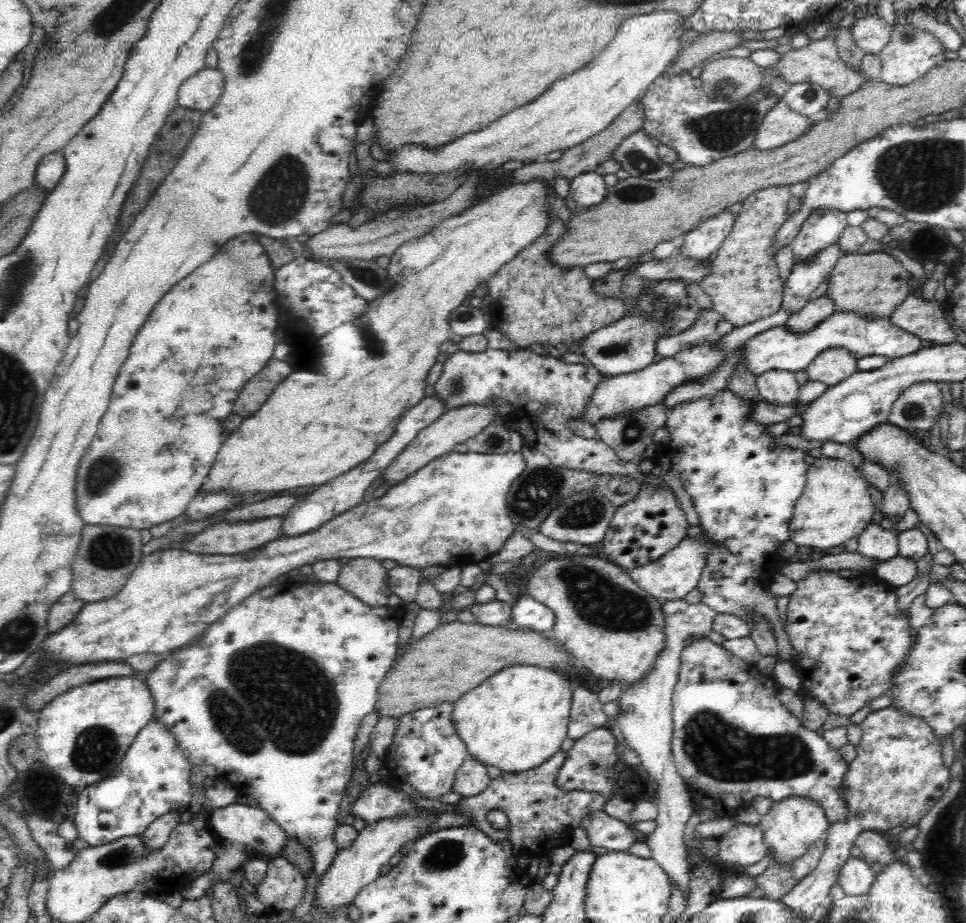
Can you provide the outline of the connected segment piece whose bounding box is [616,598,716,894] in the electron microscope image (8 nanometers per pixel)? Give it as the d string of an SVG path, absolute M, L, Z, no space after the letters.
M674 598L660 602L664 615L663 650L659 651L651 670L634 684L626 686L618 698L618 716L616 722L624 737L626 748L636 752L642 768L646 770L647 779L656 785L656 798L653 802L657 806L656 827L647 835L647 844L651 848L652 858L666 871L666 874L686 894L690 880L690 867L686 861L686 847L684 847L684 828L686 822L694 813L694 804L688 785L678 774L673 752L673 690L678 680L682 664L682 652L692 642L708 637L712 632L712 618L714 610L702 601L690 604L683 598Z

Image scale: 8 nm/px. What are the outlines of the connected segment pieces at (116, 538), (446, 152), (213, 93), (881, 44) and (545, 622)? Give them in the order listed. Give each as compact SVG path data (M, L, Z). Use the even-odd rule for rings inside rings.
M86 525L75 553L71 569L73 582L70 593L85 603L98 602L115 596L126 585L127 579L140 558L143 558L140 530L107 525Z
M658 11L628 18L601 54L574 74L556 80L530 104L498 118L486 130L464 134L436 150L412 144L400 146L386 162L396 172L446 174L464 164L470 164L474 170L496 170L507 162L528 164L545 160L547 154L556 150L568 150L602 132L644 94L647 86L679 55L679 41L688 27L674 12Z
M205 67L180 85L178 107L198 110L202 114L212 109L222 92L223 77L218 70Z
M876 14L856 21L850 32L856 45L867 54L879 55L890 43L893 27Z
M523 595L511 608L510 621L521 629L550 633L554 626L554 614L530 596Z

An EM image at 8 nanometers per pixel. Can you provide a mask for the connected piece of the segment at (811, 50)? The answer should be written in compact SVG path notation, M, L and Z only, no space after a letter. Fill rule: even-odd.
M824 38L823 40L810 41L807 46L799 50L792 50L784 54L780 54L780 59L774 65L770 65L765 69L770 69L775 80L781 79L790 85L798 82L808 82L819 85L826 91L831 91L833 96L837 96L838 100L842 100L846 95L859 90L862 84L863 75L850 70L848 66L839 58L837 46L834 41Z

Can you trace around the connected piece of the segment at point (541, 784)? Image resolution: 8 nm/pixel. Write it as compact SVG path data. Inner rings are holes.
M564 751L553 754L546 762L532 770L521 773L502 773L489 782L486 790L474 798L461 798L456 802L454 813L469 819L466 826L472 826L490 837L494 843L502 843L506 838L513 844L517 853L538 853L542 858L548 858L548 853L554 848L570 845L576 828L589 814L602 811L607 799L598 792L565 791L554 785L558 769L564 762ZM492 808L503 810L510 821L509 831L498 831L486 821L486 812Z

